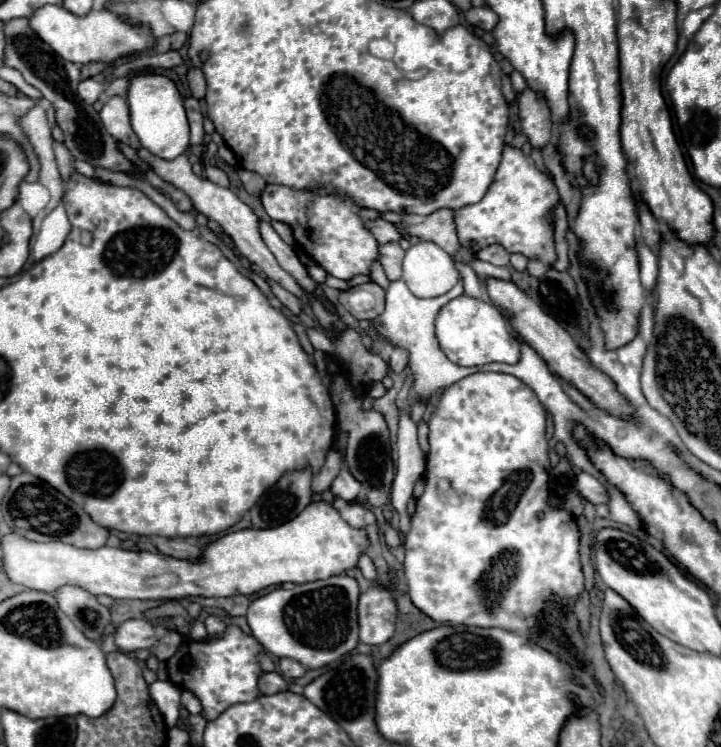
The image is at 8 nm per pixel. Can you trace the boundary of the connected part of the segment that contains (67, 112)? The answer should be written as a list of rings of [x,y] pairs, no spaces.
[[[14,18],[4,24],[4,36],[6,36],[6,50],[4,50],[4,64],[18,70],[28,84],[38,88],[42,96],[52,102],[56,110],[56,122],[64,132],[66,148],[76,160],[90,162],[92,166],[108,168],[108,170],[120,170],[130,172],[132,162],[126,160],[126,156],[118,150],[116,140],[106,132],[98,112],[92,106],[86,106],[78,98],[78,82],[80,82],[80,68],[76,64],[70,64],[62,60],[60,56],[48,56],[48,46],[44,46],[36,34],[30,30],[28,18]]]

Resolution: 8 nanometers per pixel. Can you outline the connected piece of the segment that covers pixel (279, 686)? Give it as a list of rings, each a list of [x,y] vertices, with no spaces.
[[[264,672],[260,678],[260,690],[262,694],[278,694],[288,690],[288,682],[278,672]]]

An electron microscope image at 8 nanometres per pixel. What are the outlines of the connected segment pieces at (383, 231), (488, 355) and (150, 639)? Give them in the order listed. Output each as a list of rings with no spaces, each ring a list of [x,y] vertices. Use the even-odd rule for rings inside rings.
[[[382,218],[372,220],[372,222],[366,222],[366,224],[368,224],[368,228],[372,230],[372,234],[376,236],[376,240],[378,240],[380,244],[400,242],[400,238],[402,238],[400,230],[398,230],[392,222],[386,222],[386,220],[382,220]]]
[[[458,296],[440,308],[436,318],[436,336],[442,352],[458,366],[484,366],[490,362],[516,364],[520,360],[520,344],[506,330],[504,316],[494,304],[472,296]]]
[[[126,620],[116,628],[116,646],[122,652],[152,648],[156,642],[156,630],[148,620]]]

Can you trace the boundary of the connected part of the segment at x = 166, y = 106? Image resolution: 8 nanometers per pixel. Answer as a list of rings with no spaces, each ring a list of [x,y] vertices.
[[[144,74],[144,76],[134,76],[130,80],[128,88],[128,106],[130,106],[130,122],[140,138],[142,146],[164,160],[174,160],[176,156],[184,154],[188,144],[190,144],[190,130],[188,130],[188,120],[184,112],[184,102],[180,92],[176,90],[174,82],[156,76],[156,74]]]

